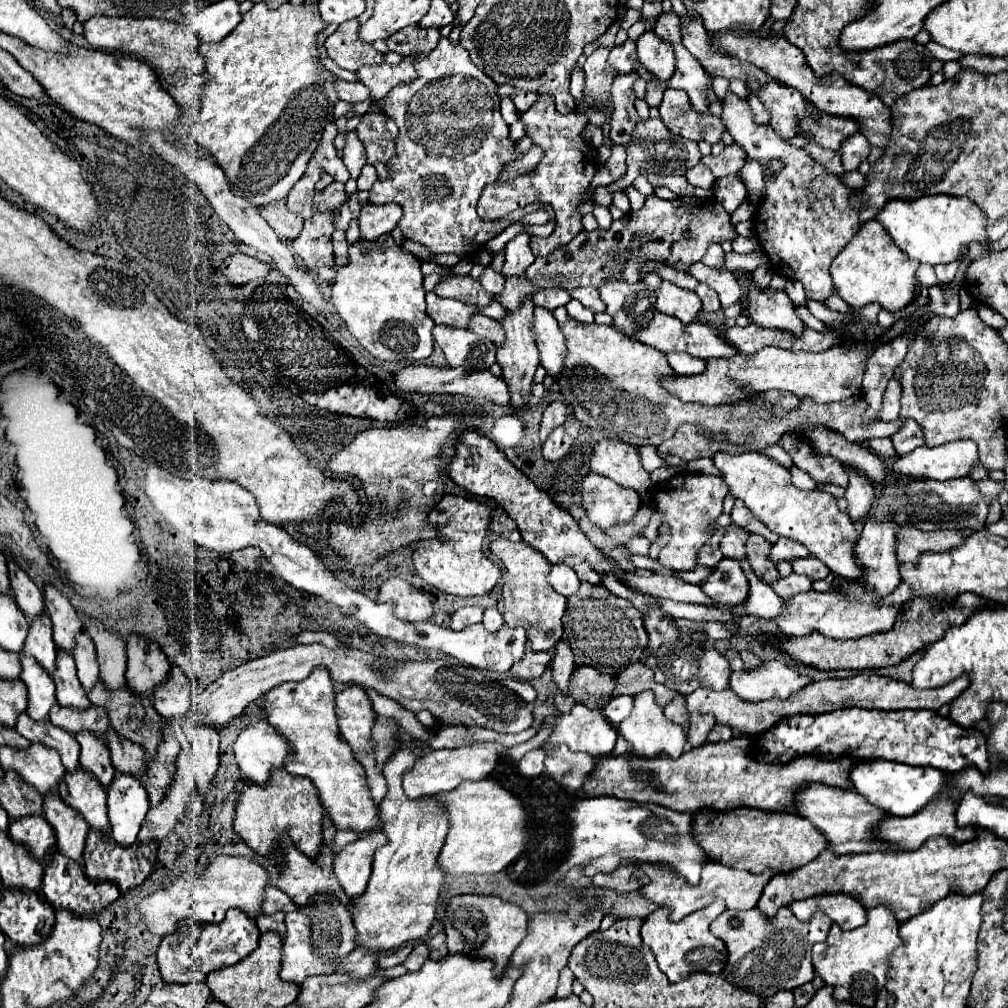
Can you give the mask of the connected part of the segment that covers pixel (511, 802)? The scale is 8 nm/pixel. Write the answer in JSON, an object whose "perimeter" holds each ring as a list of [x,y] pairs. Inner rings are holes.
{"perimeter":[[[492,780],[462,782],[452,792],[436,796],[446,808],[450,830],[440,850],[438,864],[442,872],[462,874],[496,874],[516,860],[528,844],[528,816],[520,800]]]}

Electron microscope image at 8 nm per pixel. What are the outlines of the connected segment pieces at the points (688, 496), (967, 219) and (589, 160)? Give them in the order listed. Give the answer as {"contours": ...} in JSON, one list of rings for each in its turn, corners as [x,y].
{"contours":[[[[690,474],[684,478],[682,488],[656,484],[652,490],[654,508],[662,512],[662,524],[670,528],[670,540],[660,550],[660,564],[670,570],[692,570],[696,566],[696,552],[712,536],[712,520],[722,514],[722,500],[728,494],[726,482],[720,476]]],[[[936,194],[936,196],[922,196],[912,202],[902,198],[888,200],[886,206],[878,212],[876,220],[886,228],[896,246],[904,250],[910,258],[926,262],[930,266],[938,266],[956,262],[966,244],[988,240],[986,218],[982,216],[984,216],[982,210],[978,210],[978,206],[974,206],[974,202],[970,202],[968,198]]],[[[542,94],[538,102],[534,102],[534,106],[530,106],[530,110],[522,114],[522,120],[534,144],[542,146],[546,154],[540,160],[536,174],[520,176],[510,182],[488,184],[478,200],[478,214],[484,220],[494,220],[534,202],[550,202],[556,212],[556,228],[548,238],[532,238],[530,246],[536,256],[552,254],[558,246],[568,244],[578,232],[582,232],[582,222],[580,222],[582,216],[578,214],[576,208],[582,202],[582,192],[590,186],[590,180],[596,172],[594,166],[596,154],[592,146],[582,140],[582,130],[588,124],[588,120],[582,118],[582,114],[578,112],[558,114],[554,106],[554,98],[550,98],[548,94]]]]}

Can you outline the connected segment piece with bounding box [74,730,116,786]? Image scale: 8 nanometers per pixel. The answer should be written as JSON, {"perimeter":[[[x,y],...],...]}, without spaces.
{"perimeter":[[[74,734],[80,744],[80,766],[92,772],[102,786],[108,786],[116,774],[112,762],[110,762],[110,750],[104,742],[98,742],[94,734]]]}

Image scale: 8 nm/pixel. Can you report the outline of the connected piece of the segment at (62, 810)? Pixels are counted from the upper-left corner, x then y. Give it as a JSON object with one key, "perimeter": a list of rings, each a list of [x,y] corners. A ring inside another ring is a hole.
{"perimeter":[[[44,794],[44,816],[56,830],[58,850],[72,860],[82,862],[82,850],[88,834],[88,826],[82,822],[82,816],[74,814],[58,794]]]}

